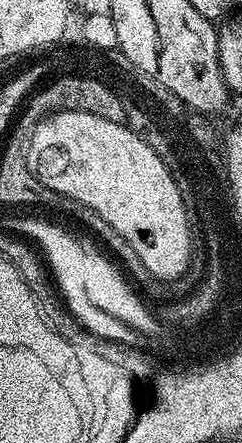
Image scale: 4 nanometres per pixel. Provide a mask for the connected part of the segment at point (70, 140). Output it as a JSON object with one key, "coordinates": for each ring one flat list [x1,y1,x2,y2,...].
{"coordinates":[[61,111,49,115,34,129,26,153,26,165,30,176,58,197,74,199,79,205,87,205,87,209,95,209,95,213,99,213,99,217,107,221,111,229,117,230,135,253,139,253,139,261,147,265,158,281,180,280,188,270,195,242,177,182,148,143,129,127,117,123,116,119,95,117,87,112]]}

